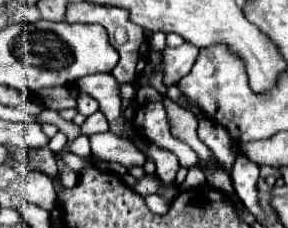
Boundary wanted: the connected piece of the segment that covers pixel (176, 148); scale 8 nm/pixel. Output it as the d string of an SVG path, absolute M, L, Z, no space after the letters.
M148 102L140 106L134 114L134 130L156 146L174 152L180 160L180 166L198 166L198 156L194 154L194 150L186 142L172 136L168 112L162 102Z

